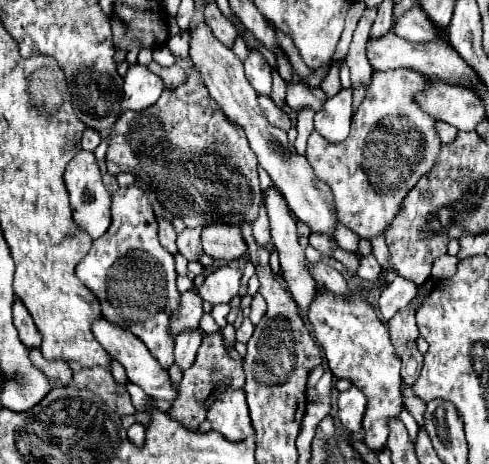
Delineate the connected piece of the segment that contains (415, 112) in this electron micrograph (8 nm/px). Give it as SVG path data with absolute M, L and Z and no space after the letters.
M413 69L373 71L371 87L367 89L365 99L361 101L353 117L349 137L341 143L329 143L325 141L325 137L313 131L307 141L307 161L315 169L315 175L333 189L339 221L363 239L373 239L385 233L389 221L397 217L397 209L401 209L401 201L407 197L409 189L413 189L413 185L417 185L417 181L429 173L429 169L437 161L437 153L441 153L439 149L443 143L437 137L435 129L439 121L429 117L417 103L417 95L423 93L435 81L441 79L425 77L423 73L417 73Z

